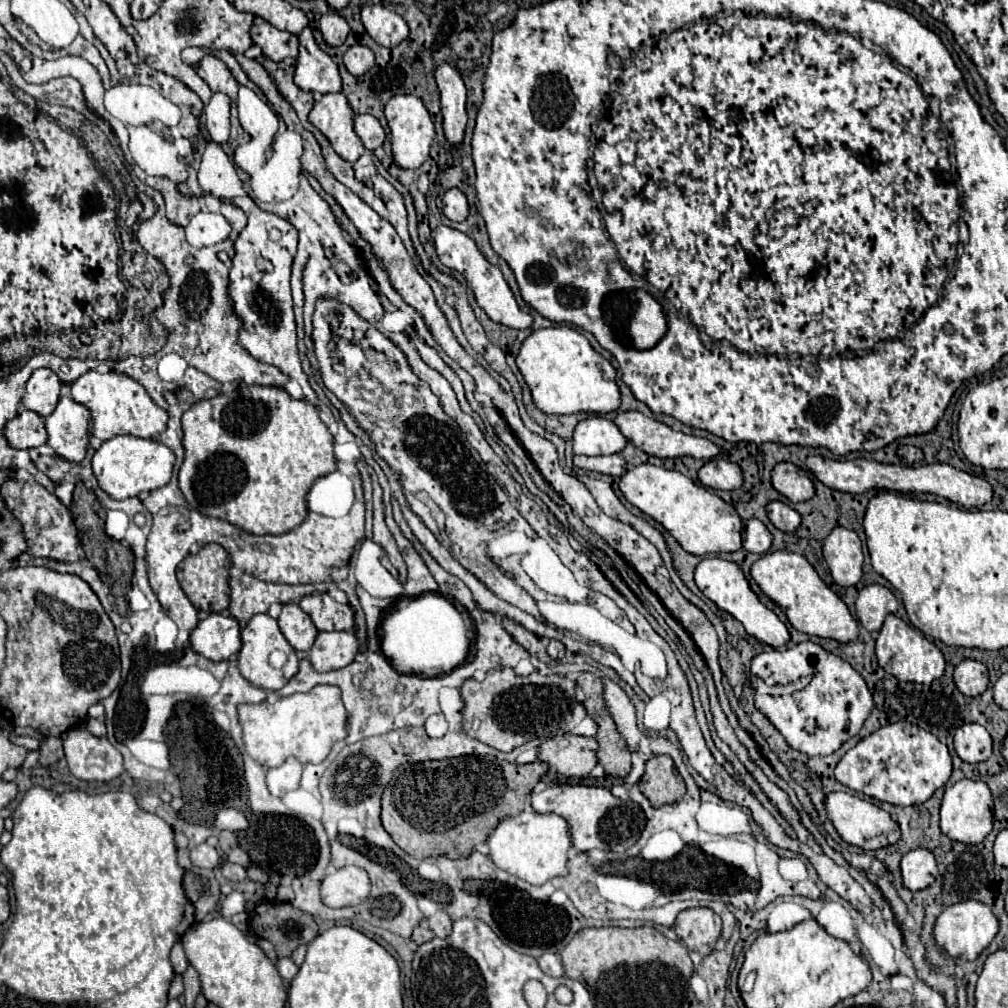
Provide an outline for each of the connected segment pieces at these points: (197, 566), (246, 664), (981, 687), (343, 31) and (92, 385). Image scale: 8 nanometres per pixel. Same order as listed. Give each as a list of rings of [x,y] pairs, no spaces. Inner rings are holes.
[[[206,544],[198,554],[190,554],[178,566],[178,582],[190,602],[206,612],[224,612],[230,604],[230,586],[228,586],[228,570],[232,562],[228,552],[220,544]]]
[[[258,614],[258,616],[254,616],[254,618],[246,624],[246,628],[242,630],[242,648],[240,648],[240,652],[238,652],[238,668],[240,668],[242,676],[244,676],[246,680],[250,680],[250,684],[276,692],[276,690],[280,690],[282,686],[286,686],[286,684],[296,676],[298,664],[300,664],[300,662],[298,662],[298,658],[296,658],[296,650],[288,644],[288,640],[284,638],[284,634],[280,632],[278,622],[276,622],[272,616],[268,616],[268,614]],[[274,650],[280,650],[280,652],[286,654],[286,664],[284,664],[282,668],[274,668],[274,666],[270,664],[270,654],[272,654]]]
[[[962,660],[954,670],[954,682],[964,696],[980,696],[990,682],[988,668],[978,660]]]
[[[328,12],[320,18],[320,30],[324,34],[326,44],[340,46],[340,44],[344,44],[346,36],[350,32],[350,24],[338,12]]]
[[[90,370],[82,374],[74,384],[72,384],[72,398],[76,402],[86,404],[92,410],[94,424],[90,434],[100,438],[100,440],[110,440],[118,434],[134,434],[140,438],[158,438],[168,424],[168,414],[164,408],[160,408],[146,388],[138,384],[134,378],[110,370],[106,374],[100,374],[96,370]]]

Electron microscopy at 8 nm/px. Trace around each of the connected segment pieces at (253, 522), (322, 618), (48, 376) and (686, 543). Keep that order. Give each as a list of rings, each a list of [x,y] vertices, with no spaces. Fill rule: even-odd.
[[[242,384],[238,386],[232,394],[218,394],[210,400],[198,400],[194,402],[182,416],[182,430],[184,430],[184,464],[178,472],[178,482],[180,482],[180,490],[184,492],[190,508],[196,508],[198,512],[206,514],[206,516],[214,516],[214,518],[222,518],[228,520],[236,526],[240,526],[242,530],[250,532],[250,534],[282,534],[282,532],[290,532],[290,528],[296,528],[298,524],[302,524],[302,520],[308,516],[308,508],[306,508],[306,494],[310,490],[310,486],[314,484],[314,480],[318,476],[326,476],[330,472],[336,470],[336,456],[334,456],[334,436],[330,434],[328,426],[320,420],[318,410],[304,400],[294,400],[284,388],[280,386],[258,386],[258,384]]]
[[[316,592],[300,600],[300,608],[312,618],[318,630],[352,630],[354,612],[350,606],[338,604],[328,592]]]
[[[50,368],[34,370],[32,378],[26,384],[26,408],[42,416],[50,416],[60,400],[62,382],[58,374]]]
[[[640,464],[620,478],[620,490],[632,506],[660,522],[690,554],[722,554],[742,548],[742,520],[736,508],[680,472],[654,464]]]

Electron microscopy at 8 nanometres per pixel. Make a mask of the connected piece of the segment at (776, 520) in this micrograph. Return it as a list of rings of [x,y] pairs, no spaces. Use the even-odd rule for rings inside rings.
[[[770,502],[766,506],[770,522],[782,532],[794,532],[802,524],[802,516],[784,502]]]

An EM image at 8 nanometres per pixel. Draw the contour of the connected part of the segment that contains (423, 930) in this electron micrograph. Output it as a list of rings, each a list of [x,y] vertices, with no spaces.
[[[422,920],[416,928],[414,928],[414,934],[412,934],[412,940],[416,942],[416,944],[424,944],[424,942],[428,942],[428,940],[432,940],[436,934],[428,928],[428,922],[426,920]]]

